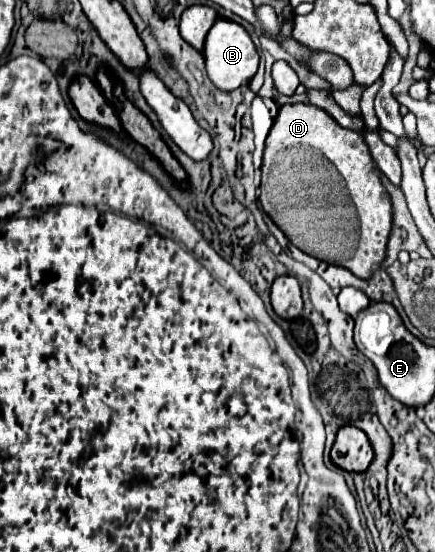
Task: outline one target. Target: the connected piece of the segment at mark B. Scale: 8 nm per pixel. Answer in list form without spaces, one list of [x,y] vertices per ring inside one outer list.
[[[217,18],[213,28],[209,30],[203,56],[205,56],[205,68],[209,74],[209,80],[221,90],[235,90],[247,84],[255,76],[257,66],[259,66],[259,54],[247,30],[241,24],[225,20],[225,18]]]

